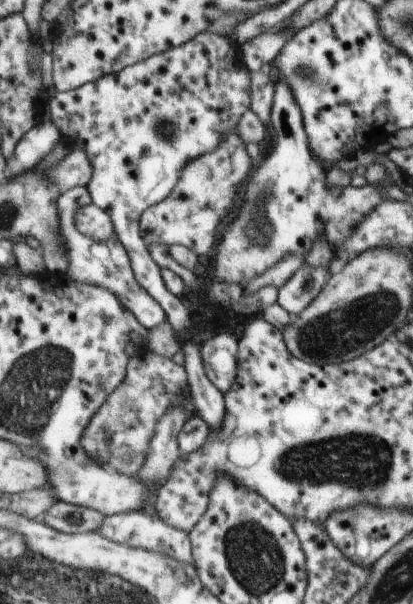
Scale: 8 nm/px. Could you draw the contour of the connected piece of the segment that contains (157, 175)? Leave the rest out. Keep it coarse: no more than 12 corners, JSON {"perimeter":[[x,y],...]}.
{"perimeter":[[236,43],[175,49],[49,100],[94,167],[135,277],[182,335],[194,414],[208,381],[185,300],[141,218],[250,108]]}

